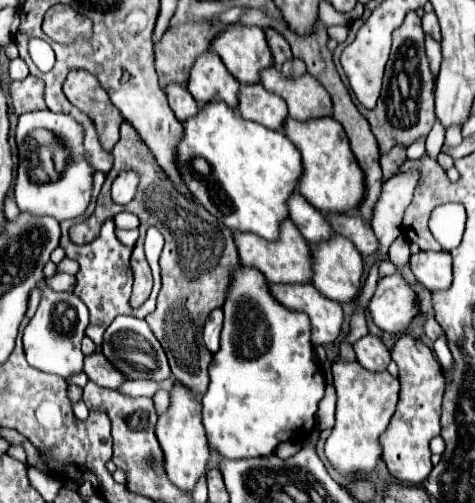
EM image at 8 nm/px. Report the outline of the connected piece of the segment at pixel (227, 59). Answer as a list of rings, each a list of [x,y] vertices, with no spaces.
[[[227,25],[211,47],[239,83],[257,83],[259,71],[273,63],[265,33],[255,25]]]

